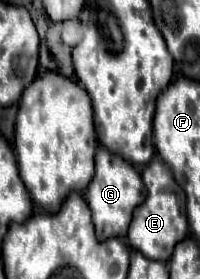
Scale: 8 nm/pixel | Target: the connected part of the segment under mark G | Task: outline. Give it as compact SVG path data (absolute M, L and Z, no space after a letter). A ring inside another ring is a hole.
M102 145L96 151L94 167L96 167L96 171L94 171L94 177L92 177L90 185L84 191L84 199L88 201L88 205L92 209L92 221L96 225L98 239L124 237L126 231L128 231L134 207L138 207L142 203L142 199L146 197L140 173L132 163L128 163L120 155L110 153Z

